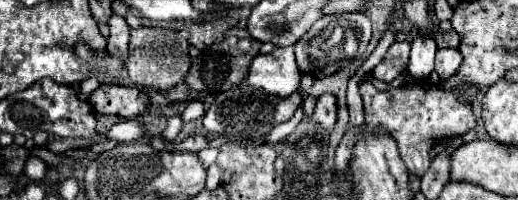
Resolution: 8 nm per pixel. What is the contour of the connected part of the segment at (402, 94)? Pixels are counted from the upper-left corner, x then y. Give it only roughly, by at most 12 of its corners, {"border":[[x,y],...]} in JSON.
{"border":[[364,81],[366,127],[422,177],[434,143],[476,127],[472,107],[438,85],[380,93]]}

